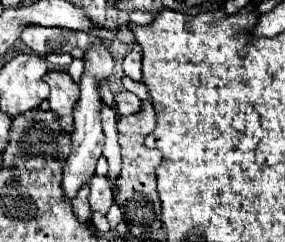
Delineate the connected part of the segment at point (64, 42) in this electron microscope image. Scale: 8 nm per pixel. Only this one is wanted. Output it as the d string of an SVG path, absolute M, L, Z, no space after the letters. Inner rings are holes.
M27 24L21 32L21 42L29 46L35 54L49 54L49 52L71 52L71 48L77 46L73 34L69 30L59 28L43 28L43 26L31 26Z

